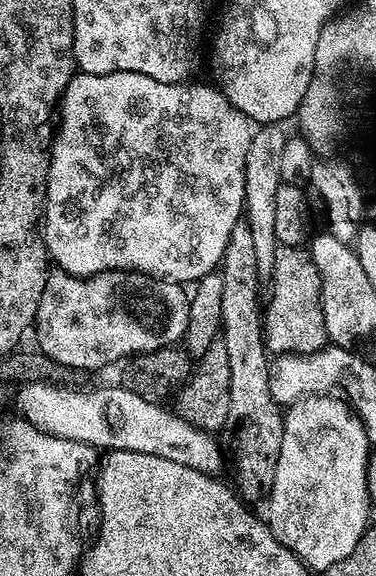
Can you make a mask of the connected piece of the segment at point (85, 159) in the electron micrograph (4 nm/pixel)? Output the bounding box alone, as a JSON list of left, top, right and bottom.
[43,71,255,283]

